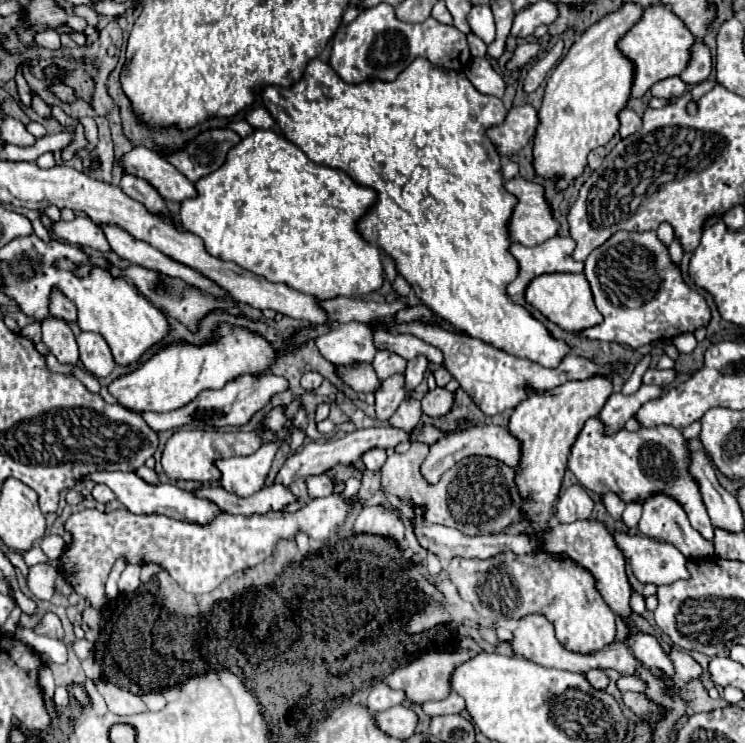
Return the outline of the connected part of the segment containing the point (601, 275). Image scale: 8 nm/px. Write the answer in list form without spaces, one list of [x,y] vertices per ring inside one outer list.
[[[616,232],[602,246],[598,246],[584,262],[584,276],[594,294],[596,308],[604,316],[604,322],[586,330],[580,330],[578,336],[592,340],[606,340],[628,344],[632,348],[648,346],[654,340],[674,338],[684,332],[694,332],[700,326],[706,326],[710,320],[710,308],[706,300],[690,290],[680,276],[680,270],[670,262],[668,248],[658,240],[656,232]]]

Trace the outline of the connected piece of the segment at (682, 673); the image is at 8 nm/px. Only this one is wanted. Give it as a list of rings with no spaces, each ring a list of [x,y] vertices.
[[[672,650],[670,660],[674,662],[674,670],[676,670],[674,680],[676,680],[676,682],[678,682],[678,680],[692,680],[692,678],[698,678],[700,672],[702,672],[702,668],[698,666],[698,662],[696,662],[690,654]]]

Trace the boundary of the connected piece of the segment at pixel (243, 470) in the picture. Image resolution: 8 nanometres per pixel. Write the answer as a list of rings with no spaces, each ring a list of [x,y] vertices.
[[[284,438],[276,442],[264,444],[256,454],[252,456],[234,456],[234,458],[220,458],[216,462],[216,468],[220,470],[220,486],[236,496],[252,496],[260,488],[264,488],[266,474],[272,466],[272,460],[280,446],[284,444]]]

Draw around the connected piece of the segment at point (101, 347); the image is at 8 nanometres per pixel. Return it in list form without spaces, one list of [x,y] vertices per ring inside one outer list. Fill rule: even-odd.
[[[82,332],[76,340],[80,346],[80,360],[84,368],[98,378],[108,376],[116,362],[110,354],[110,346],[106,344],[106,340],[96,332]]]

